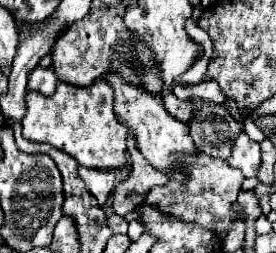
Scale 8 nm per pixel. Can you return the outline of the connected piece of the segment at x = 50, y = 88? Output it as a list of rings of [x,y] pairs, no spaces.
[[[35,67],[31,71],[27,89],[29,91],[39,91],[43,95],[53,95],[57,83],[59,83],[59,79],[55,77],[55,73],[53,73],[51,67]]]

